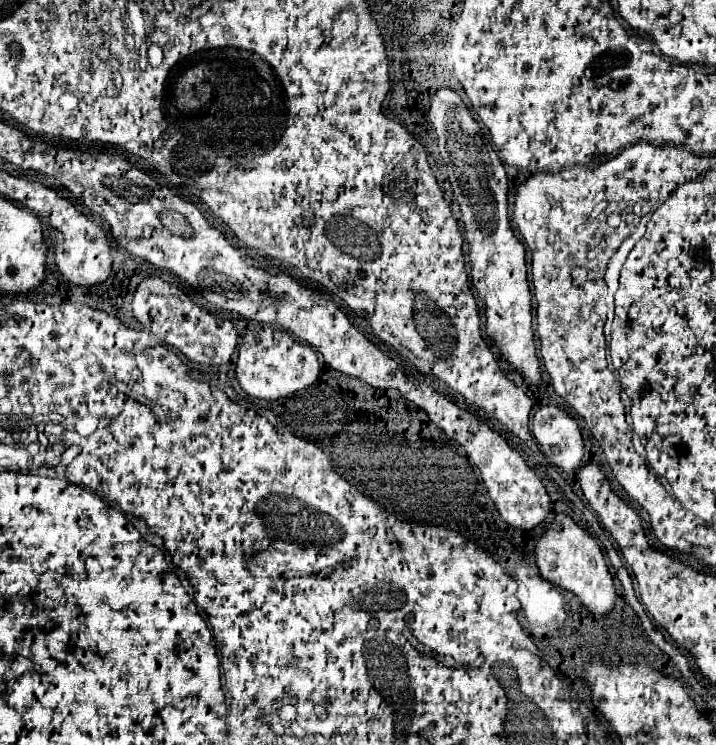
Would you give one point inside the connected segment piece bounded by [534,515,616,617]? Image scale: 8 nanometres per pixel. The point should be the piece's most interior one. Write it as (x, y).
(566, 554)

